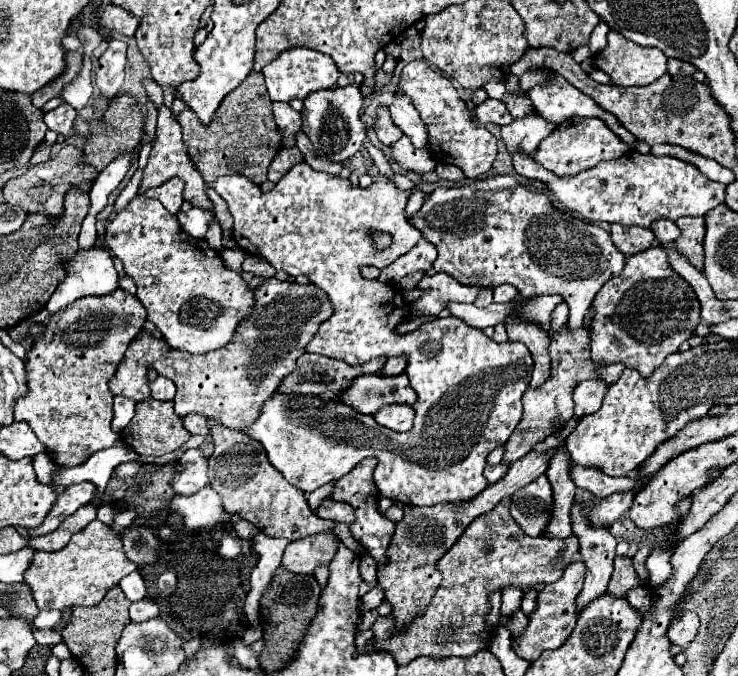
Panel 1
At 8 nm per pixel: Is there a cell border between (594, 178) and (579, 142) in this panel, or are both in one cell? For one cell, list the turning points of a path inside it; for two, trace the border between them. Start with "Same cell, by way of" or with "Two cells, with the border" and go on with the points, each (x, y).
Two cells, with the border (533, 158), (539, 165), (545, 167), (548, 172), (554, 173), (559, 177), (572, 177), (592, 169), (603, 161), (618, 159), (629, 150)

